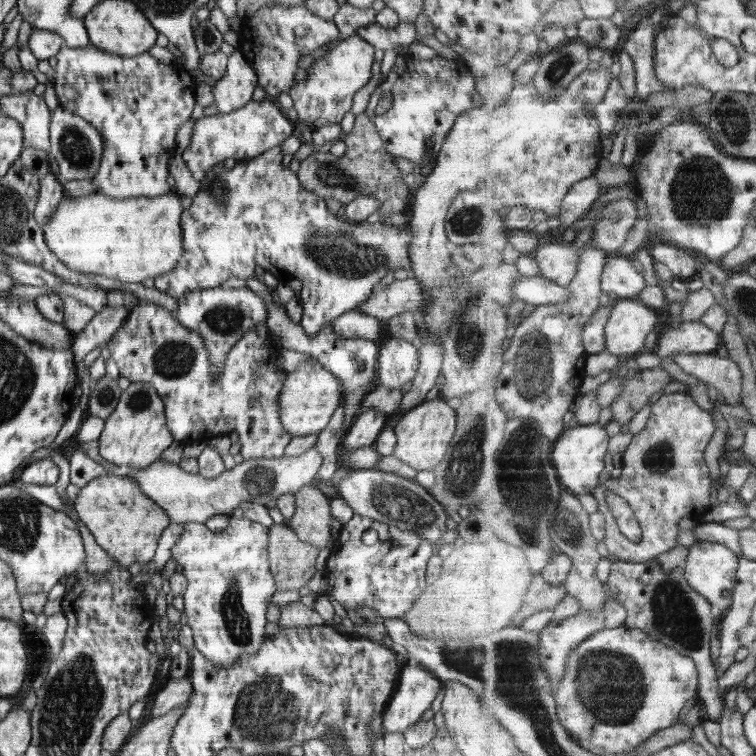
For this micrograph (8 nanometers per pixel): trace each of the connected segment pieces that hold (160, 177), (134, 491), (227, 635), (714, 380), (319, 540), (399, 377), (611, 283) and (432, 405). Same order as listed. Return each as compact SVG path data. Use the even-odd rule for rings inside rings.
M90 44L84 48L68 48L62 47L55 56L55 69L53 75L53 87L58 97L59 107L67 109L69 112L75 113L83 120L90 122L90 125L102 136L103 139L103 156L98 171L92 175L91 181L96 186L96 194L104 194L112 198L128 198L128 197L157 197L173 189L168 185L169 164L172 157L175 156L176 143L175 139L178 130L184 125L184 122L191 120L191 115L196 104L195 89L196 83L190 73L175 64L164 64L149 53L142 53L135 57L123 57L117 54L107 53L106 51L96 48Z
M104 473L92 479L79 489L74 501L80 520L89 528L96 542L123 567L129 567L134 562L144 565L152 561L158 540L171 523L166 510L150 500L140 490L138 482L119 473Z
M229 516L229 525L226 529L221 531L211 531L206 524L189 522L184 525L184 533L182 537L178 538L178 541L174 543L172 547L172 556L176 560L176 565L182 568L181 574L187 579L187 588L184 592L184 611L188 617L188 626L192 629L192 634L194 635L195 648L202 653L208 660L212 660L217 666L228 665L232 661L236 661L238 657L242 657L244 653L252 655L256 653L262 645L263 638L265 637L266 623L266 613L268 606L272 601L272 598L277 591L277 587L272 577L269 558L268 558L268 546L269 546L269 528L262 526L259 522L250 520L249 518L242 517L237 518L234 516Z
M680 351L674 360L682 366L686 373L690 373L708 384L716 394L727 397L728 400L723 400L725 403L744 406L744 370L731 356L722 358L717 352Z
M309 484L293 495L296 510L285 525L295 532L297 540L319 549L326 547L332 534L330 498Z
M388 339L377 354L378 385L401 388L415 378L418 370L418 344L404 339Z
M613 253L609 257L603 282L606 292L615 292L620 298L634 299L639 297L648 285L644 273L642 274L626 255Z
M437 396L405 411L399 419L398 423L391 425L397 438L393 455L416 471L434 470L445 457L448 445L456 432L455 404Z

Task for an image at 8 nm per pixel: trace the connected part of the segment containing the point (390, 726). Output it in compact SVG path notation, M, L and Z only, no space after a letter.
M407 664L380 720L383 732L402 733L432 707L443 681L422 666Z

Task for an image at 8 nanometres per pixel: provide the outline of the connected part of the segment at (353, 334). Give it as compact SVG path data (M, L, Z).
M356 310L348 311L333 320L334 334L340 338L365 338L377 342L382 337L380 321Z

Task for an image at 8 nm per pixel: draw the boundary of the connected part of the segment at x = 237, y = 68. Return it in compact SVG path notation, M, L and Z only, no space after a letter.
M239 51L227 60L227 71L215 82L212 92L220 114L230 114L253 101L252 96L259 80L254 67Z

